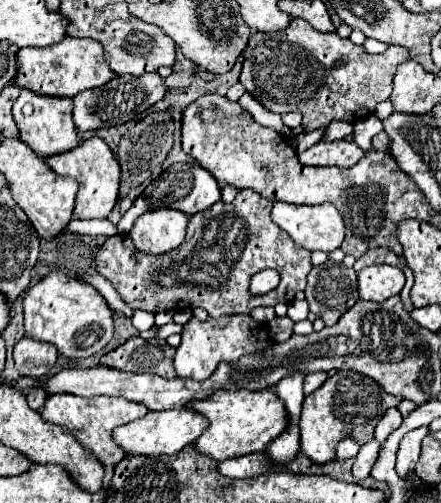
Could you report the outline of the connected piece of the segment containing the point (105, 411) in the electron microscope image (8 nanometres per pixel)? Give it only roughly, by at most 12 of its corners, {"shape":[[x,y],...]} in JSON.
{"shape":[[49,396],[45,420],[103,464],[125,456],[115,426],[147,414],[121,396]]}

